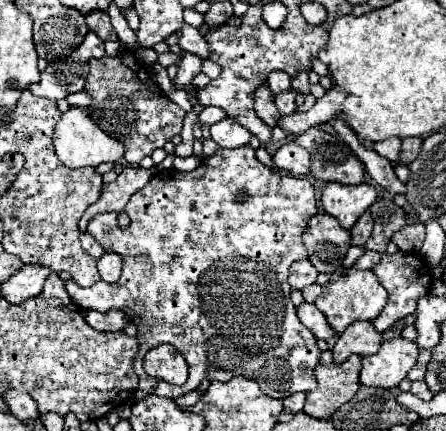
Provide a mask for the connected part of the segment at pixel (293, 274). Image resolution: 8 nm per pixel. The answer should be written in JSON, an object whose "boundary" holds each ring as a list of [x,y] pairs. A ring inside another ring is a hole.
{"boundary":[[[299,260],[299,262],[293,262],[293,266],[291,266],[289,284],[293,288],[303,290],[307,284],[313,284],[317,280],[317,276],[319,276],[319,272],[315,270],[315,266],[309,260]]]}

